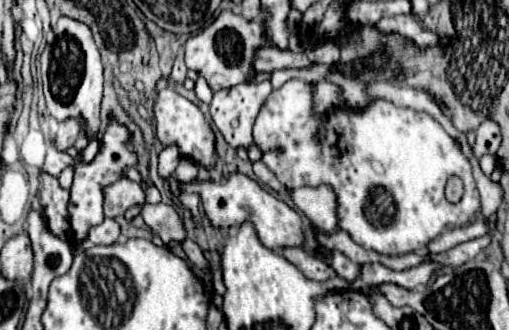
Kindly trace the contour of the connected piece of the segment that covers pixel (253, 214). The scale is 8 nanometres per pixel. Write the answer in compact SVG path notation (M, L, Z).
M233 173L229 179L221 181L221 183L189 183L183 185L183 191L189 193L199 193L205 213L209 217L209 221L213 223L213 227L239 227L243 221L251 221L257 229L259 241L273 249L285 249L285 247L303 247L305 245L305 233L303 233L303 221L299 217L299 213L295 209L291 209L287 203L283 203L281 199L273 197L271 193L267 193L259 183L255 183L253 179L241 175L241 173Z

